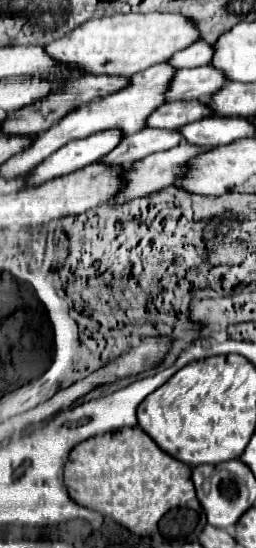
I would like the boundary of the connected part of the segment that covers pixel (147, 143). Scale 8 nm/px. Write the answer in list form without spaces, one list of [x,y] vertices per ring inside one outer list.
[[[141,130],[133,136],[123,138],[117,148],[99,162],[105,166],[129,166],[153,152],[169,150],[181,142],[183,138],[177,130]]]

